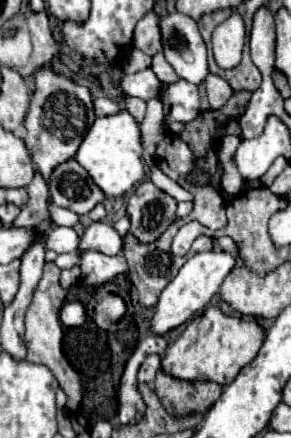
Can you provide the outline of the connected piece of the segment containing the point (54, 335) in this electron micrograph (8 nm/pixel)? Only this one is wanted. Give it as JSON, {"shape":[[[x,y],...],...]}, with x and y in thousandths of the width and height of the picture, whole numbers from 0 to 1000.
{"shape":[[[155,603],[155,612],[148,612],[148,635],[141,635],[141,644],[134,644],[134,653],[113,671],[113,689],[93,703],[93,721],[86,721],[86,781],[93,781],[93,822],[100,826],[134,826],[182,849],[203,881],[230,900],[223,936],[230,936],[237,950],[251,950],[251,945],[265,945],[285,886],[278,886],[278,868],[271,868],[265,849],[244,840],[244,831],[216,813],[216,795],[210,795],[216,744],[210,744],[210,731],[203,731],[203,712],[210,712],[210,699],[223,689],[230,662],[210,658],[210,648],[203,648],[203,621],[210,616],[189,603]]]}

